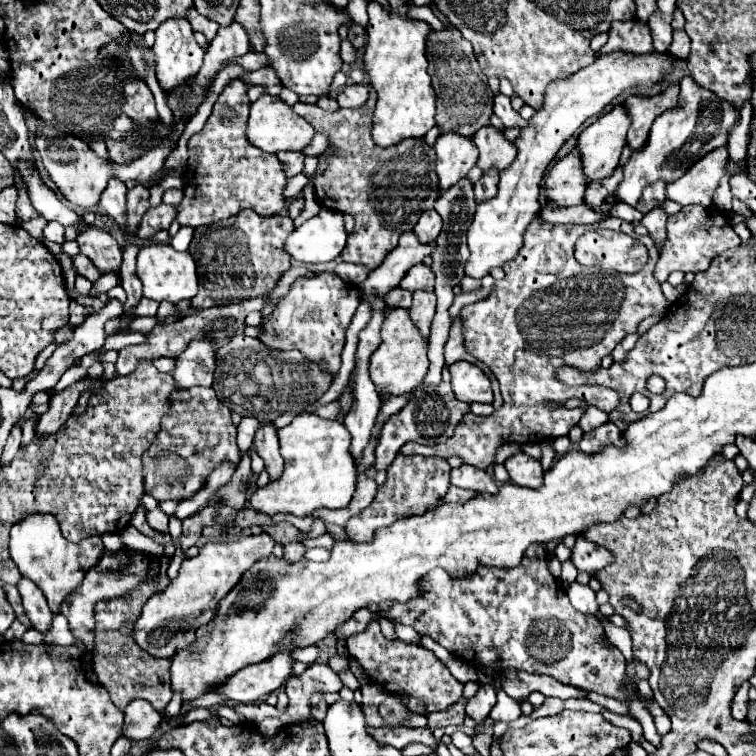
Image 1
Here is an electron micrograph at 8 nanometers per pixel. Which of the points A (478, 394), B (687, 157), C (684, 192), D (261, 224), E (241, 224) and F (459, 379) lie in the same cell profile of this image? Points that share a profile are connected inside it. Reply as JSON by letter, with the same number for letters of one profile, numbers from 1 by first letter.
{"A":1,"B":2,"C":3,"D":4,"E":4,"F":1}

